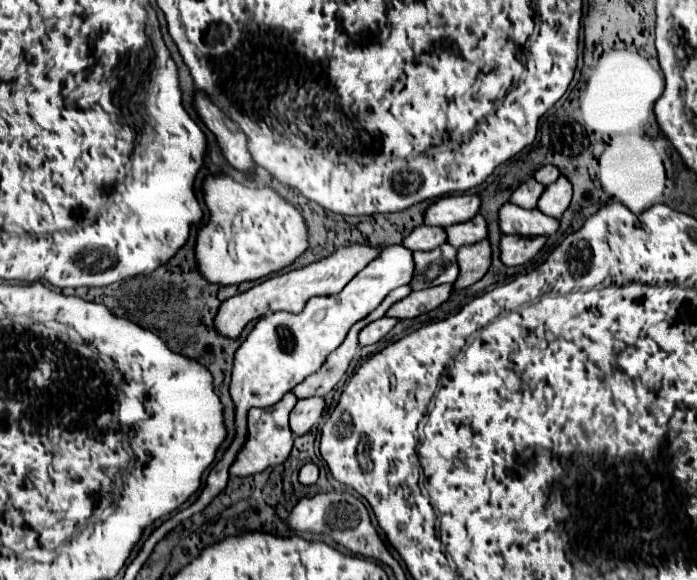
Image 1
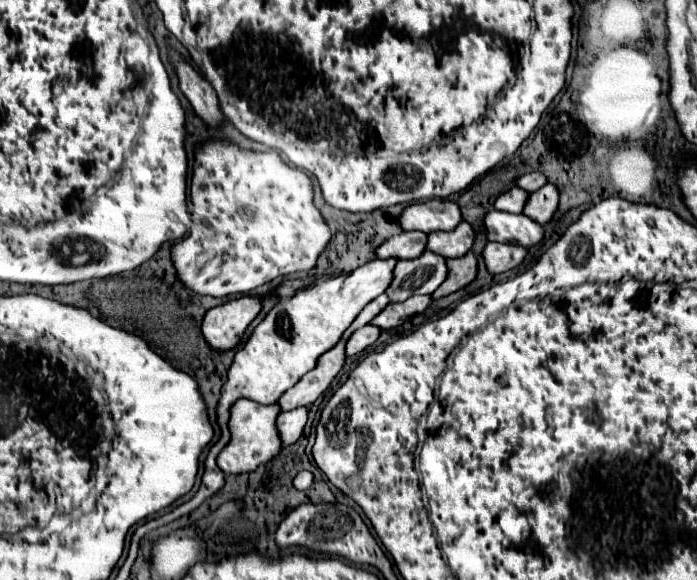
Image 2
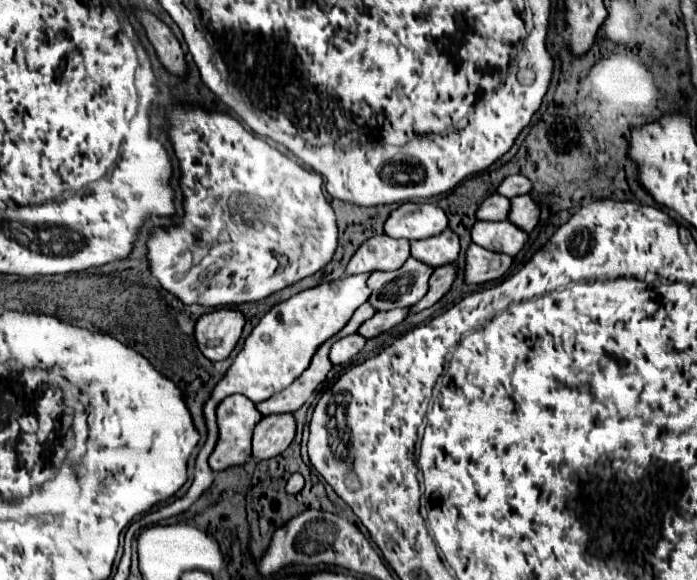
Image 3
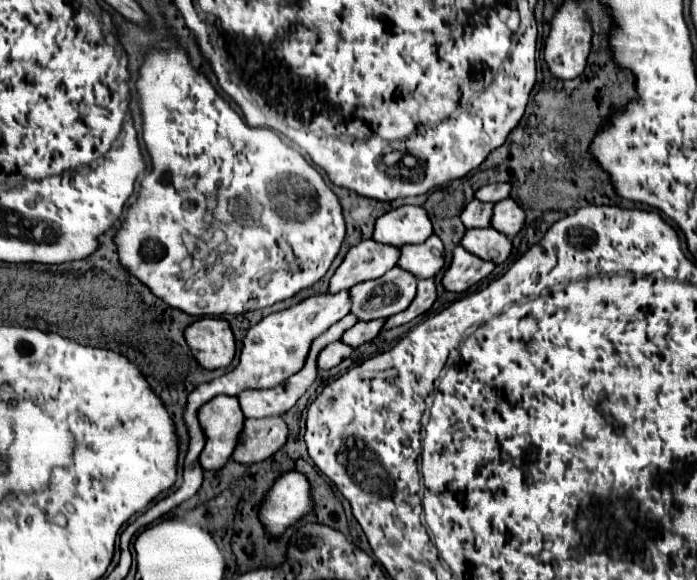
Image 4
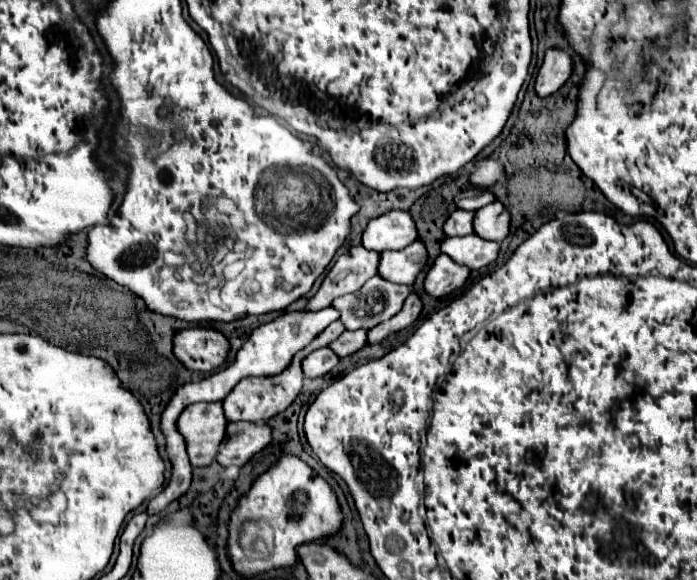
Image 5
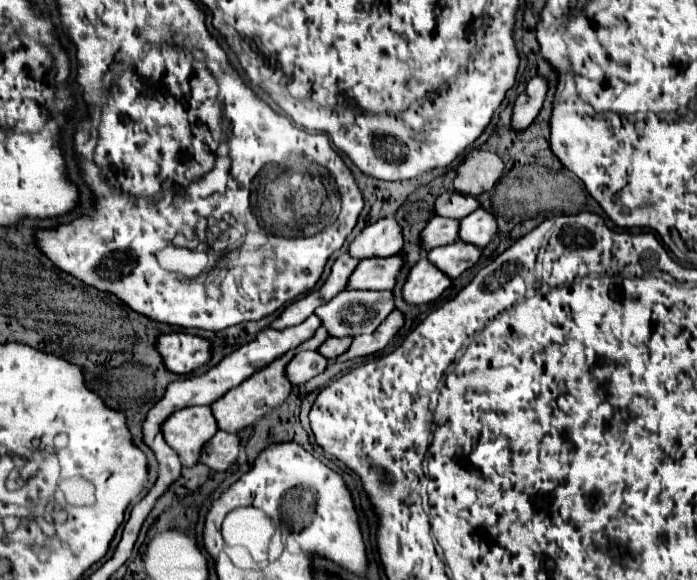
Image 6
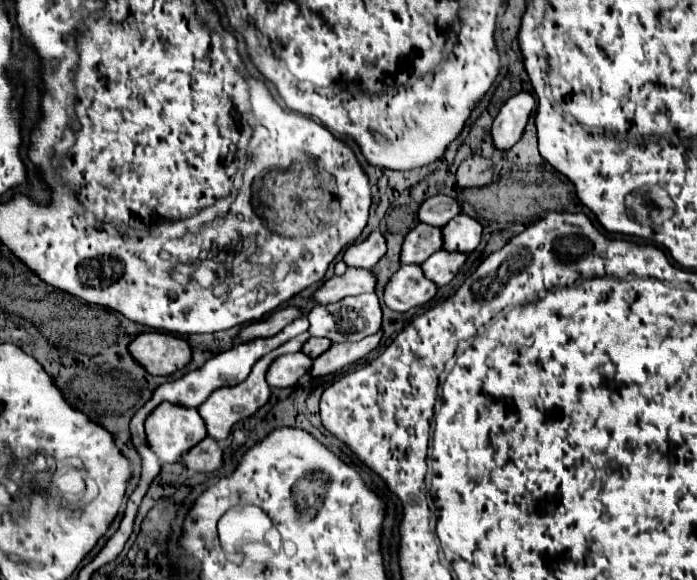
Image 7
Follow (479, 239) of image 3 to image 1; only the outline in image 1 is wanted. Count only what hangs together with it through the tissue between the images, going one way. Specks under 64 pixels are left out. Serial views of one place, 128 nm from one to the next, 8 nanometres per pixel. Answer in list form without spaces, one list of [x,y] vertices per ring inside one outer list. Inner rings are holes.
[[[504,204],[498,212],[498,226],[502,234],[516,236],[552,236],[558,230],[558,220],[536,208],[524,210],[514,204]]]

